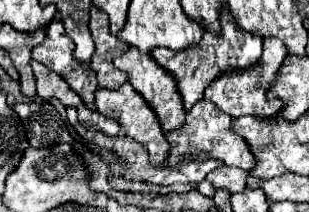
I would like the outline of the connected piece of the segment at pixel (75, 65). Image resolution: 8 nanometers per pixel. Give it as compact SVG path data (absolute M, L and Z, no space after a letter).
M54 20L46 28L46 40L32 50L32 58L42 62L52 72L60 74L68 86L82 98L82 102L92 110L94 108L94 92L98 88L92 70L86 64L80 64L74 56L74 42L66 36L64 24Z

